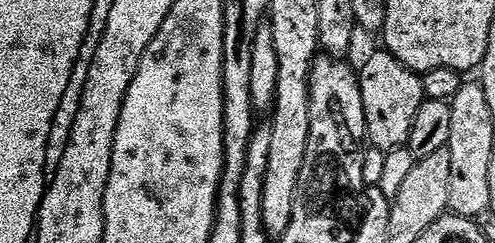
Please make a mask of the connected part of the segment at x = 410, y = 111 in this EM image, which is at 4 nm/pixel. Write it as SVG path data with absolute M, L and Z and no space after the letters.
M379 49L370 55L357 72L360 97L364 101L364 121L366 122L366 139L370 147L381 151L394 151L405 147L412 121L424 101L422 80L419 72L410 71L394 55L385 49Z

